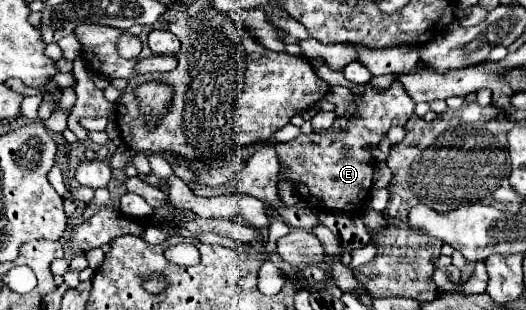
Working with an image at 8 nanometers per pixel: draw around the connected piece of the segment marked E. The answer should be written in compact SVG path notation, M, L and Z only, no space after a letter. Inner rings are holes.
M366 84L366 92L362 94L362 100L354 98L354 102L358 106L360 118L336 118L336 122L330 130L300 134L296 140L292 140L288 144L276 144L280 162L288 168L286 174L294 180L302 200L310 206L338 210L338 212L362 212L366 208L366 200L372 190L372 174L374 174L374 164L376 164L376 160L366 150L366 146L378 144L390 126L394 126L394 124L404 126L414 112L412 98L408 98L408 94L404 94L404 90L400 90L400 86L392 86L392 90L378 92Z

